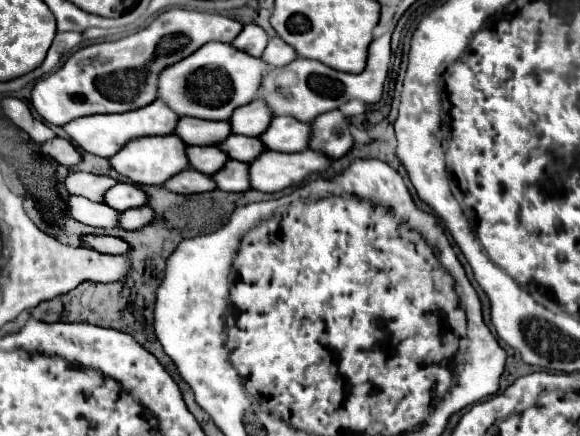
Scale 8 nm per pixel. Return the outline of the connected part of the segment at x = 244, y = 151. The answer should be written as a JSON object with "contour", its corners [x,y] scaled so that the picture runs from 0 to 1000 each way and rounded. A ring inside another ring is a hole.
{"contour":[[[398,307],[381,330],[374,330],[374,339],[388,339],[388,349],[395,349],[395,362],[416,367],[416,372],[436,367],[436,362],[443,362],[457,344],[453,330],[443,317],[405,312],[405,307]]]}

